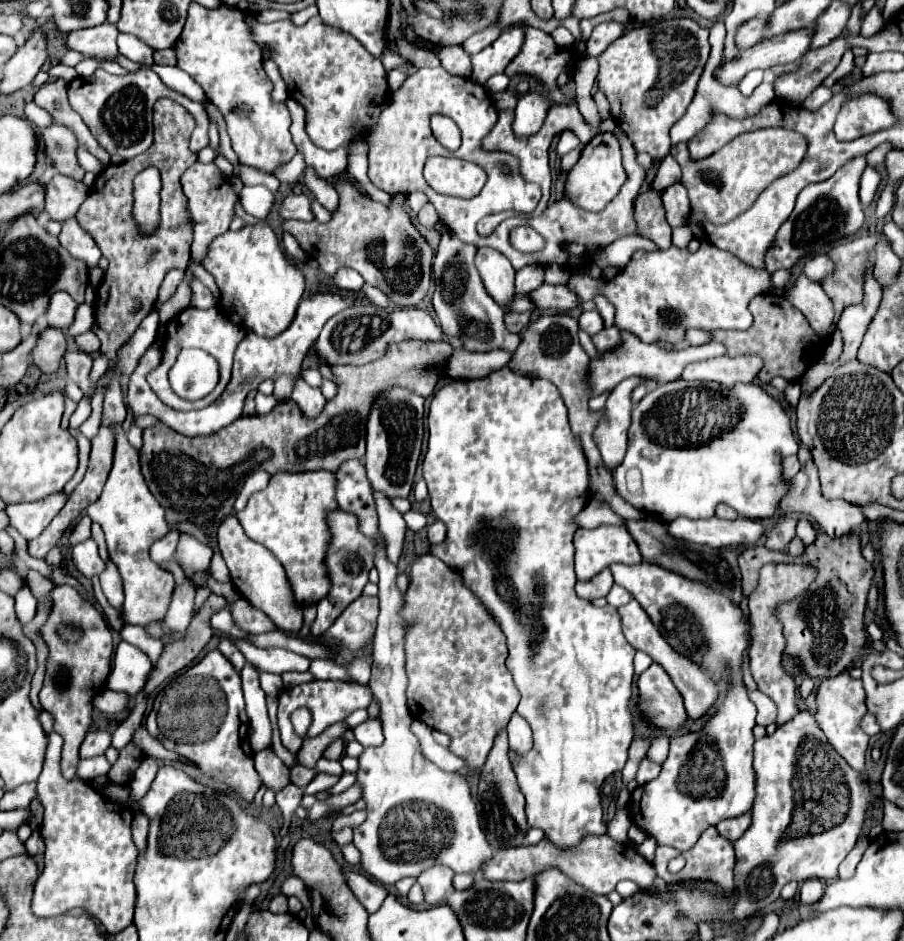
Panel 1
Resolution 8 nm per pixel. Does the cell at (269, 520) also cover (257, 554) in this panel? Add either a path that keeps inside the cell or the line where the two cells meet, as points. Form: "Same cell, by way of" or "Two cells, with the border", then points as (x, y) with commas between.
Two cells, with the border (235, 513), (246, 534), (251, 539), (258, 541), (266, 549), (269, 549), (283, 564), (289, 587), (293, 592), (293, 599), (302, 606)

